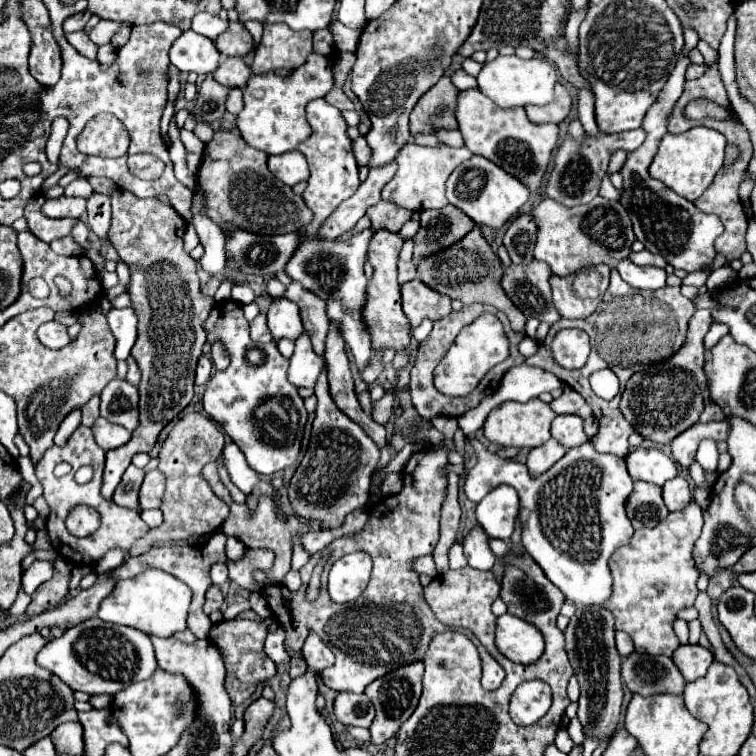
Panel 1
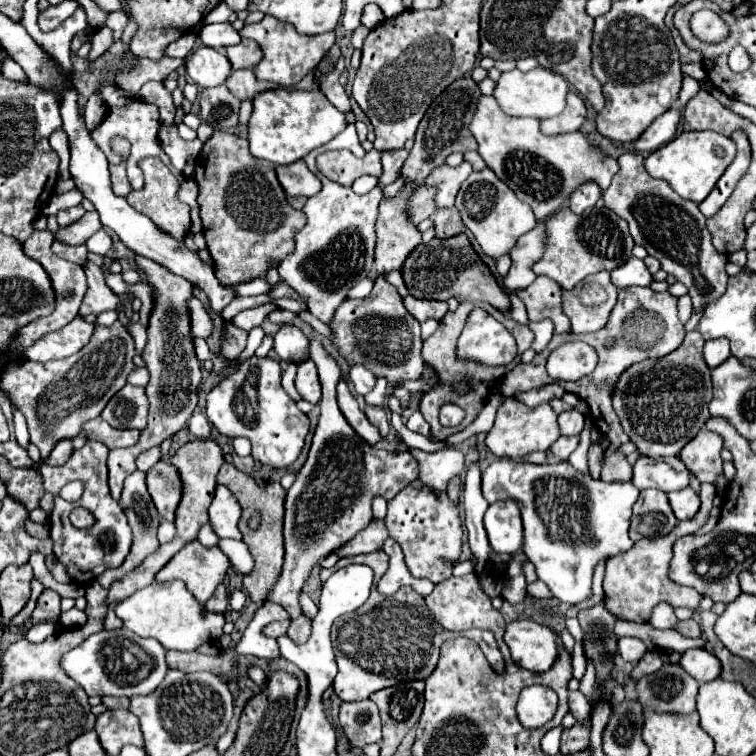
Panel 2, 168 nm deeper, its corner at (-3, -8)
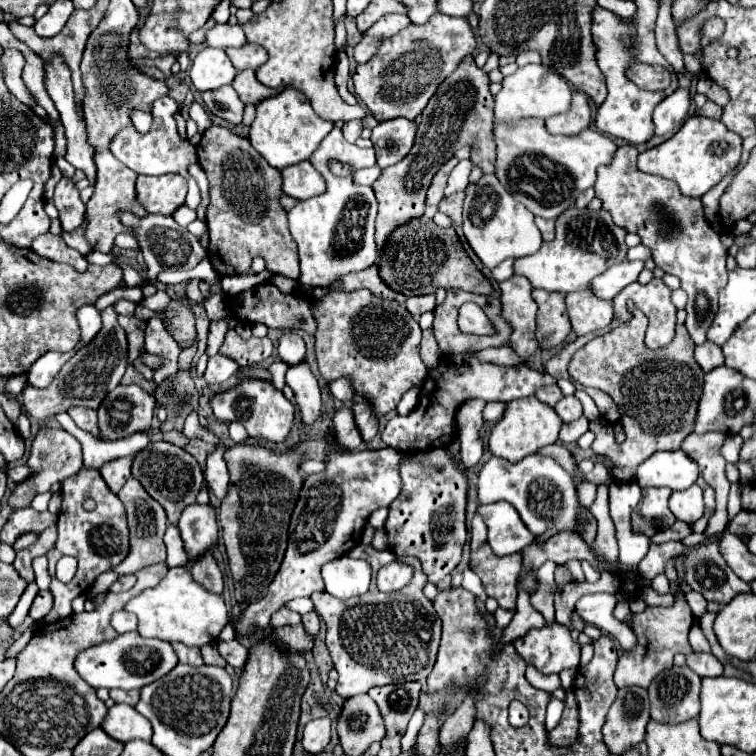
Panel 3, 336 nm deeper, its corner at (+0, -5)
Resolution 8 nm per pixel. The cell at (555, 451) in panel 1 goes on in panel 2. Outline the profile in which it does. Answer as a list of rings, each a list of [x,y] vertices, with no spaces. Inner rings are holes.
[[[561,436],[553,446],[551,446],[551,454],[561,458],[561,460],[567,460],[569,454],[579,446],[579,436]]]

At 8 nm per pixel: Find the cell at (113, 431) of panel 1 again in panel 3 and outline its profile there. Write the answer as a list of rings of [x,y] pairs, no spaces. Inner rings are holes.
[[[72,407],[68,411],[68,415],[74,419],[76,427],[92,433],[94,437],[100,439],[100,429],[98,429],[98,419],[96,419],[96,411],[92,409],[84,409],[84,407]]]

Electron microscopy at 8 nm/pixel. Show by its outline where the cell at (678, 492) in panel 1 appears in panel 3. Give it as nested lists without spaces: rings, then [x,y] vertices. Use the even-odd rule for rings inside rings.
[[[692,485],[684,491],[672,491],[670,511],[676,515],[676,519],[684,523],[694,523],[696,519],[700,519],[704,513],[702,489],[698,485]]]

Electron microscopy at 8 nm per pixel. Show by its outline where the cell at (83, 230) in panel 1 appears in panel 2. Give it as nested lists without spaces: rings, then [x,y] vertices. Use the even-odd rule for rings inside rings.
[[[99,230],[97,234],[93,234],[93,236],[87,240],[85,246],[87,246],[89,252],[107,254],[107,252],[113,248],[113,240],[111,240],[111,236],[109,236],[105,230]]]

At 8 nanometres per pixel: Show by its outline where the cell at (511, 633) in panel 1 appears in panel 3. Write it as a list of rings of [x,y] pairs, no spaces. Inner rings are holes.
[[[560,623],[530,629],[524,637],[512,641],[512,645],[528,665],[542,673],[560,673],[580,663],[580,645],[572,641],[570,629]]]

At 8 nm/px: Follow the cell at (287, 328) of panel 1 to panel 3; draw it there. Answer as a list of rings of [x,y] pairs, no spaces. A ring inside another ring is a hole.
[[[284,333],[278,341],[278,355],[288,365],[298,365],[304,361],[306,345],[298,333]]]

